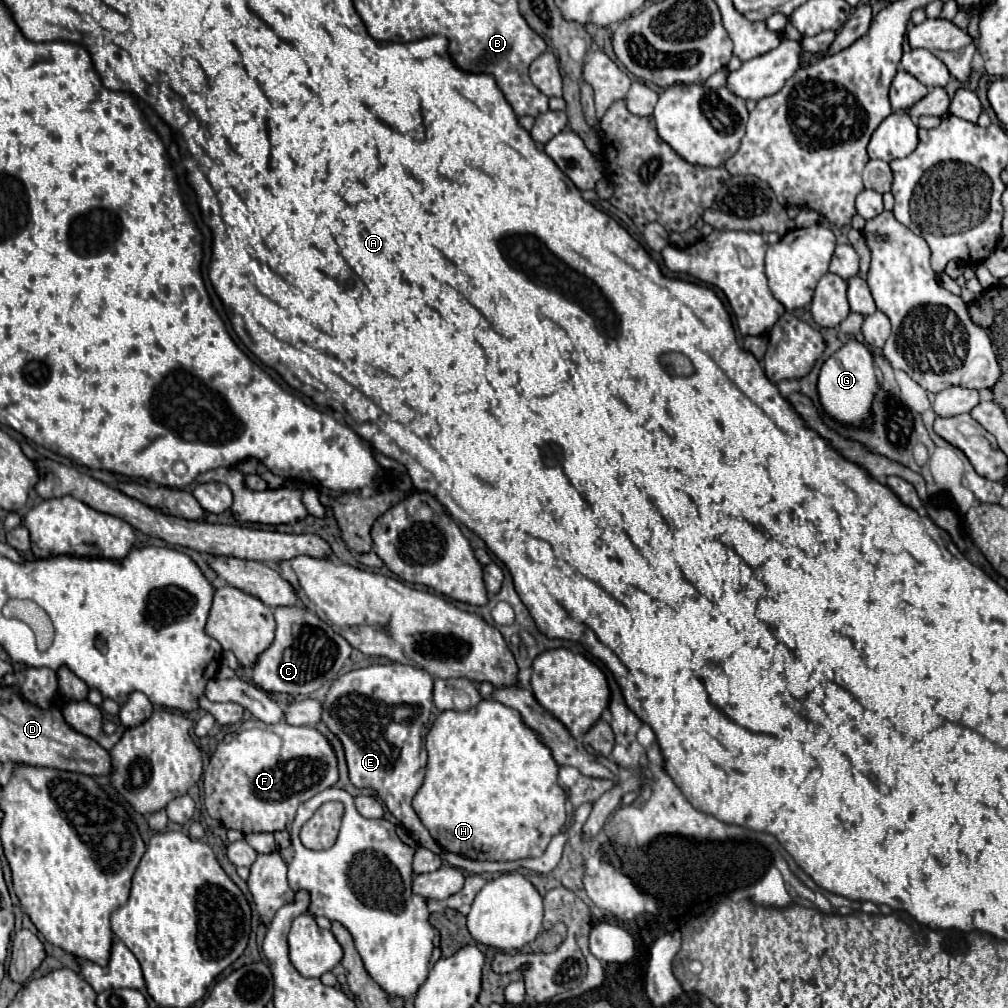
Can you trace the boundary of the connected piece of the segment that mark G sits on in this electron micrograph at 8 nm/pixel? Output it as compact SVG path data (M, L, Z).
M850 339L842 345L820 369L818 377L818 393L822 407L838 421L848 425L870 423L870 403L874 399L874 391L878 391L878 379L874 375L874 363L868 347L856 339Z

